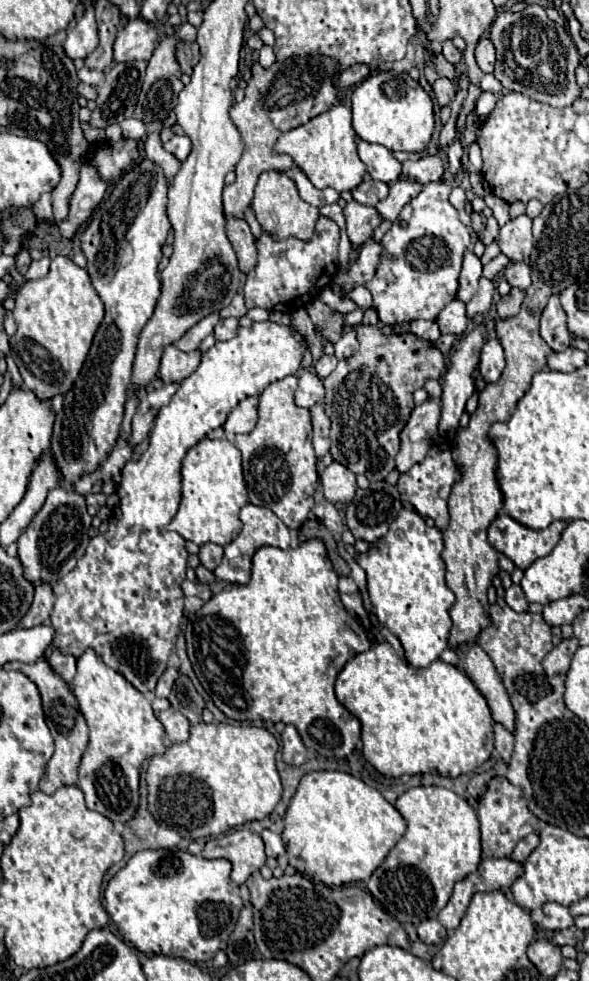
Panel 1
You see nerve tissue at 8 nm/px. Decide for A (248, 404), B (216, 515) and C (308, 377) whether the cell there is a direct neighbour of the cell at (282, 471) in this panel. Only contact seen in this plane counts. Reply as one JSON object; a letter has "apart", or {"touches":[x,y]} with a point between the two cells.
{"A":{"touches":[254,424]},"B":{"touches":[241,469]},"C":{"touches":[293,395]}}

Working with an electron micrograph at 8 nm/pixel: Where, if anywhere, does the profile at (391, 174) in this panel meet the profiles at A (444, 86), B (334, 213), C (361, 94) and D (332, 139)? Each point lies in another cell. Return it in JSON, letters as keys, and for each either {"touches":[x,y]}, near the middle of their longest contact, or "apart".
{"A":"apart","B":"apart","C":{"touches":[375,143]},"D":{"touches":[358,155]}}

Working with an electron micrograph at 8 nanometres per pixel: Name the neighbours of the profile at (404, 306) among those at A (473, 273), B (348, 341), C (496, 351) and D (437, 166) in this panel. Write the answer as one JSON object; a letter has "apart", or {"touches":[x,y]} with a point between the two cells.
{"A":{"touches":[460,272]},"B":"apart","C":"apart","D":{"touches":[430,182]}}

